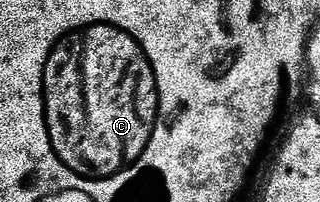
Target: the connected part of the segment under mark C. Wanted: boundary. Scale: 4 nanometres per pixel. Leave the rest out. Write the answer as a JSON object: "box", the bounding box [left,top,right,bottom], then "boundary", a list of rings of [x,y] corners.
{"box":[38,23,163,184],"boundary":[[[87,23],[82,26],[75,26],[69,32],[64,32],[58,39],[55,39],[52,47],[48,50],[48,64],[44,62],[41,68],[40,81],[38,81],[41,106],[46,108],[44,114],[50,116],[50,126],[46,126],[46,138],[52,140],[52,154],[58,158],[58,162],[76,176],[79,181],[92,183],[94,176],[98,176],[98,184],[109,184],[112,180],[117,180],[120,168],[124,164],[124,158],[128,158],[132,152],[146,150],[152,145],[152,136],[157,136],[161,124],[163,123],[163,90],[158,67],[154,66],[152,59],[149,58],[149,50],[142,46],[141,39],[137,35],[125,31],[117,23]]]}

